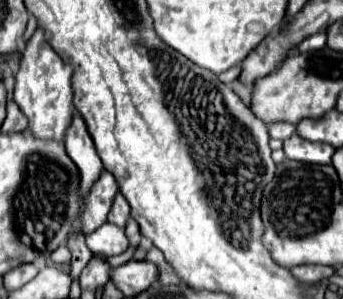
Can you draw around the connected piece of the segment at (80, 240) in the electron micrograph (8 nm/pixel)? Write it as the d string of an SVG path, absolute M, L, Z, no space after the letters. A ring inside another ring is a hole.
M76 237L76 241L66 241L70 253L72 253L72 277L78 277L78 273L84 269L84 265L90 261L92 251L84 245L84 237Z

